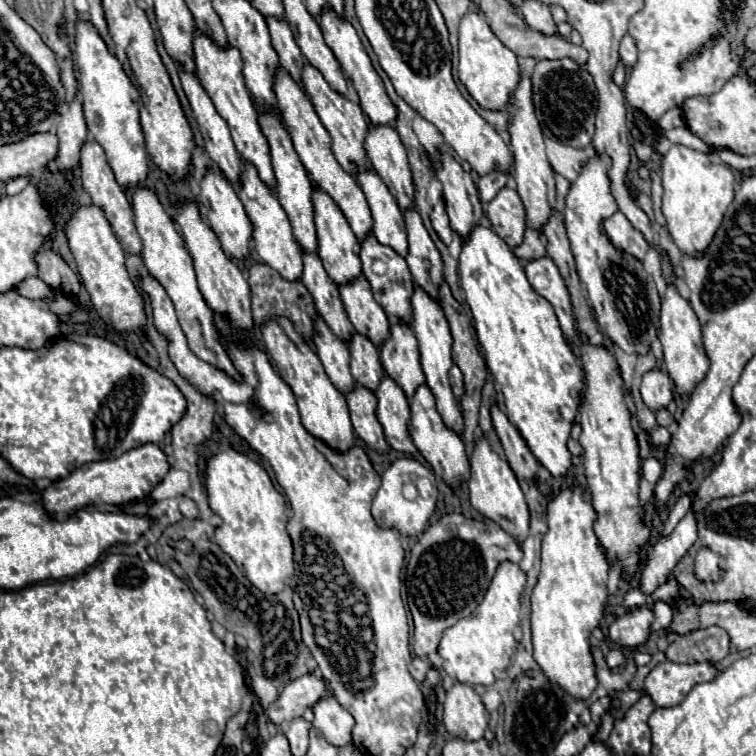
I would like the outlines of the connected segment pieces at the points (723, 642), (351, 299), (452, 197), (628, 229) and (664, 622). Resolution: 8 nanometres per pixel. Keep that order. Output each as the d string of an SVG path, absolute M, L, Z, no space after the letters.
M712 625L696 629L686 635L676 635L668 645L666 657L674 663L698 663L698 661L720 661L730 653L730 637L724 629Z
M358 277L346 285L340 285L340 295L354 329L380 347L390 337L390 321L372 297L368 281Z
M438 153L432 155L432 159L438 163L436 173L444 185L444 201L452 229L462 239L468 239L470 231L484 219L476 185L454 157Z
M616 211L612 217L604 221L604 229L608 233L608 239L618 247L624 249L624 253L632 253L636 259L644 259L650 245L644 241L642 233L624 217L624 213Z
M661 601L654 604L653 610L656 610L656 616L650 627L651 634L667 629L671 624L674 615L671 606Z

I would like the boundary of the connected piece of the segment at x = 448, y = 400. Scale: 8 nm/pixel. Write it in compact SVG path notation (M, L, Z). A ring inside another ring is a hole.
M416 287L414 295L412 295L412 307L414 307L414 319L412 319L412 329L414 335L418 339L418 347L420 347L420 359L422 359L422 369L426 373L426 385L430 387L434 399L436 399L436 409L442 415L444 423L448 429L452 429L454 433L462 435L464 433L464 417L462 417L462 409L458 399L452 393L450 381L448 381L448 371L454 365L450 349L452 349L452 335L448 329L448 321L444 317L442 307L428 297L428 293L424 293L420 287Z

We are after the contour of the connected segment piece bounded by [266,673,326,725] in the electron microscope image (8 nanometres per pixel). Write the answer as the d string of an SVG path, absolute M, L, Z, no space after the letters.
M312 673L290 681L276 703L266 709L270 723L282 725L286 721L292 721L292 717L300 717L306 707L312 707L320 697L324 697L324 691L324 681L314 677Z

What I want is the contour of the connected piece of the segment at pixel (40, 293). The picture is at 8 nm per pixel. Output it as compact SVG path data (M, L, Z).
M28 277L28 279L24 279L22 283L18 283L18 287L16 287L16 291L20 293L20 295L24 295L24 297L28 297L28 299L50 299L50 297L54 297L54 291L42 281L42 279L38 279L38 277Z

